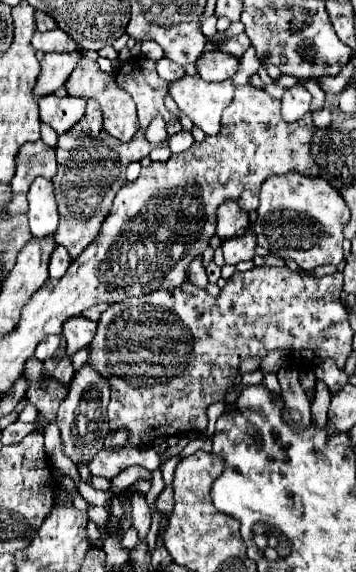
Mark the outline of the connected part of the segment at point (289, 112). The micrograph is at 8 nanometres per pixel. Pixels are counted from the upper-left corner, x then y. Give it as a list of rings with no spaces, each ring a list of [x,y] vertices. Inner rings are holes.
[[[291,86],[283,94],[283,106],[281,106],[281,116],[287,122],[297,122],[305,114],[309,114],[311,108],[311,94],[303,86]]]

